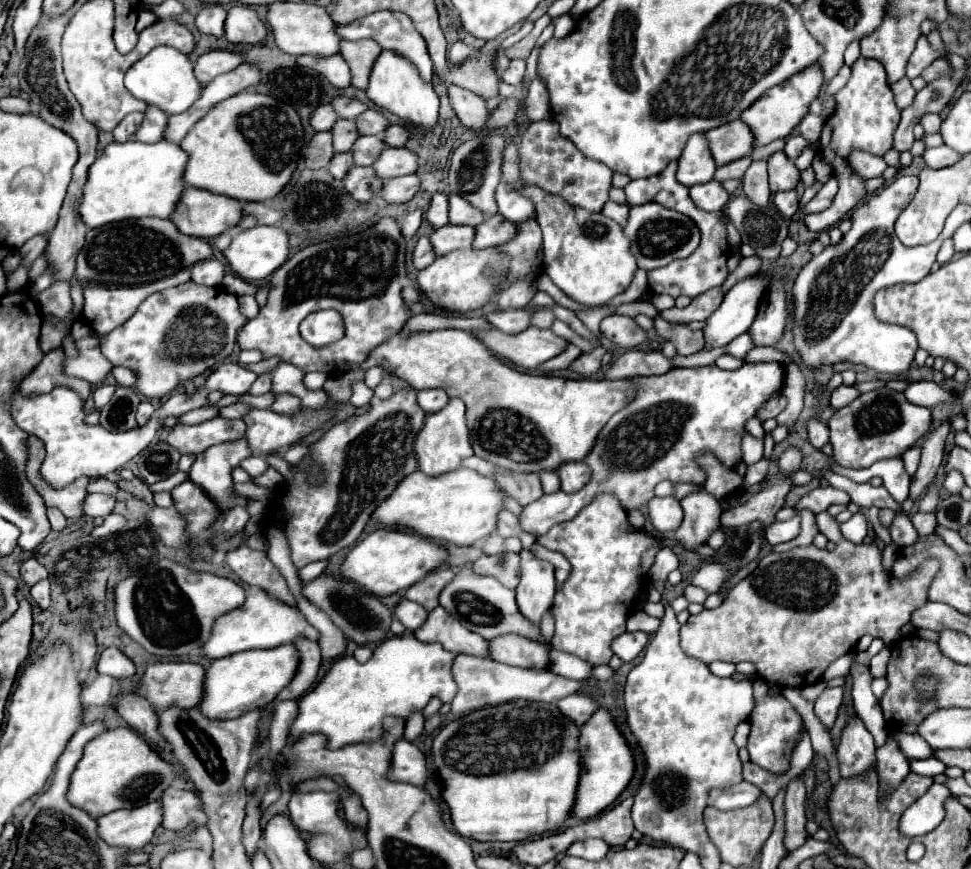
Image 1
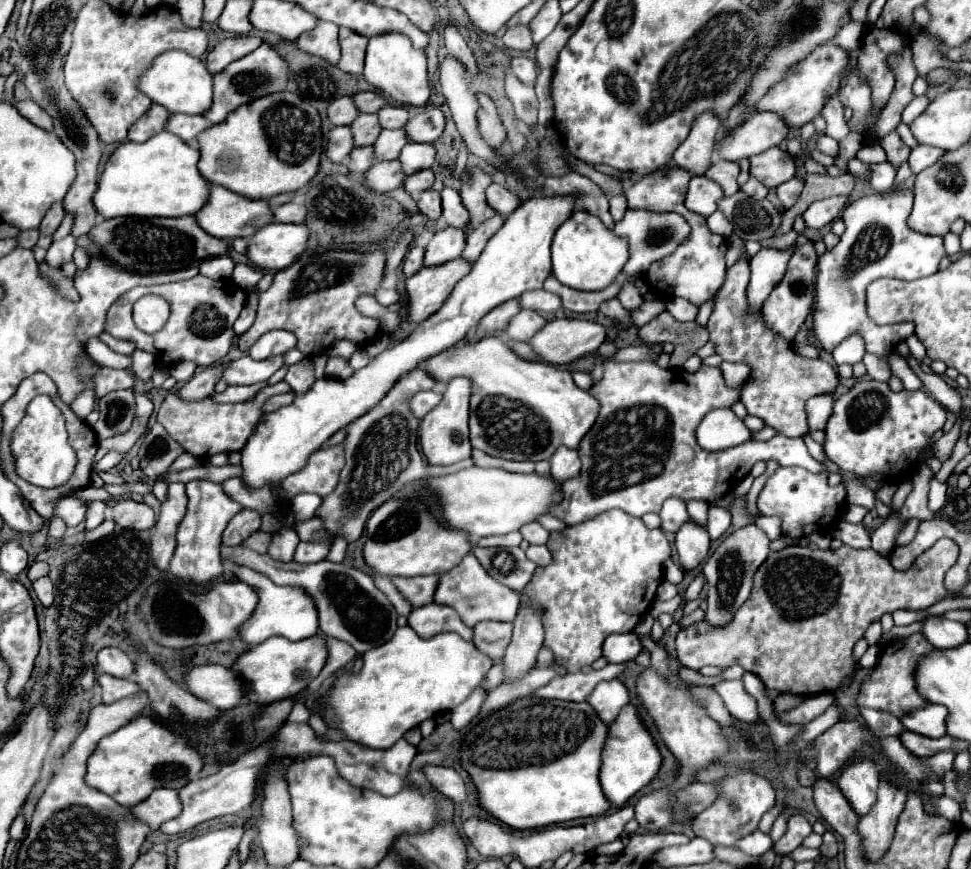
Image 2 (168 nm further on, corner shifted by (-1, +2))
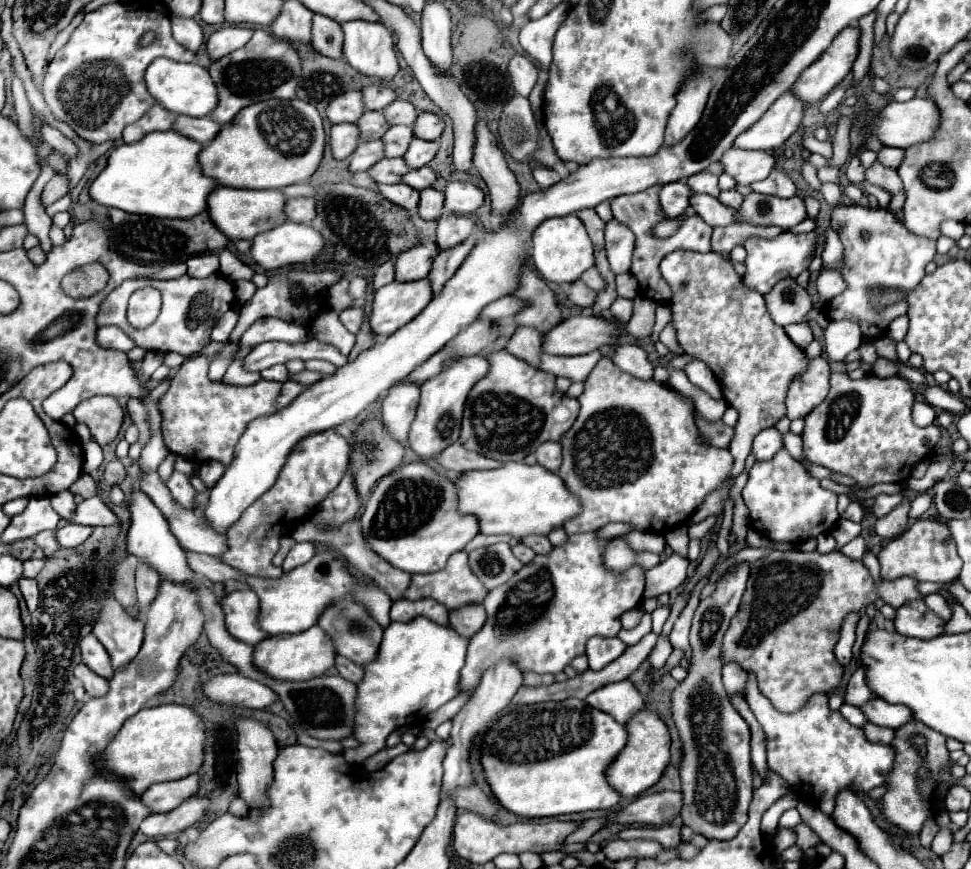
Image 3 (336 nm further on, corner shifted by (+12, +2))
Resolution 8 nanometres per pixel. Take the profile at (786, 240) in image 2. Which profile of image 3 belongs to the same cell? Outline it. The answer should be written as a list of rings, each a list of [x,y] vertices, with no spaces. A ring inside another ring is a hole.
[[[728,224],[722,228],[714,228],[712,234],[712,250],[718,254],[728,256],[730,250],[738,244],[742,244],[746,238],[750,236],[764,236],[764,238],[774,238],[778,236],[782,230],[780,228],[758,228],[758,226],[750,226],[750,224]]]

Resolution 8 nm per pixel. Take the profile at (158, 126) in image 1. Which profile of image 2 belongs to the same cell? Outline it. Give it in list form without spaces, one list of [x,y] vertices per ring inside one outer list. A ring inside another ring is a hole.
[[[171,114],[167,124],[165,124],[165,130],[179,136],[181,140],[185,142],[193,142],[195,136],[199,132],[203,132],[205,128],[209,128],[211,122],[209,120],[203,120],[203,116],[187,116],[187,114]]]

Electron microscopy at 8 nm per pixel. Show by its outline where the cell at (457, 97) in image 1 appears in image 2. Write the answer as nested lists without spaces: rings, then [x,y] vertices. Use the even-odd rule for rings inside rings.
[[[477,92],[475,96],[477,96],[477,102],[479,102],[479,112],[477,112],[479,132],[481,132],[483,140],[485,140],[491,148],[499,150],[499,146],[503,144],[503,140],[505,140],[507,134],[505,134],[505,128],[503,128],[499,116],[497,116],[495,104],[493,104],[493,100],[491,100],[487,94]]]

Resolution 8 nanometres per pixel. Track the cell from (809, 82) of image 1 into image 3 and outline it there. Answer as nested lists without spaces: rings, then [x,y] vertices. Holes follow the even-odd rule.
[[[846,28],[838,40],[826,50],[826,56],[802,72],[802,80],[794,86],[794,94],[806,104],[820,102],[836,84],[840,84],[852,70],[860,50],[860,28]]]

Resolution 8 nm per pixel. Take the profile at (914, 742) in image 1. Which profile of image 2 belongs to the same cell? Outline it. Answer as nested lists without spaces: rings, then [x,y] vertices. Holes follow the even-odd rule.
[[[861,708],[861,716],[865,718],[867,726],[877,734],[877,736],[901,736],[905,732],[905,726],[901,720],[895,720],[895,716],[887,716],[885,712],[875,712],[873,708]]]

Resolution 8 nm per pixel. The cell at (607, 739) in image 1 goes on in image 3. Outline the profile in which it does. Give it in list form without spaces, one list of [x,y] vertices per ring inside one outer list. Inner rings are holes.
[[[642,710],[626,724],[626,728],[630,728],[630,740],[626,742],[622,756],[614,760],[614,766],[610,766],[610,784],[614,784],[624,798],[636,798],[652,788],[666,772],[666,766],[670,764],[670,732],[664,720],[652,710]]]

